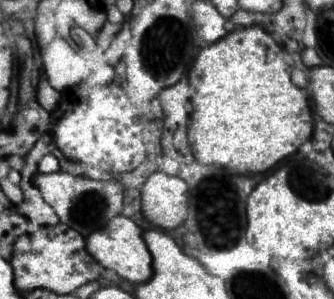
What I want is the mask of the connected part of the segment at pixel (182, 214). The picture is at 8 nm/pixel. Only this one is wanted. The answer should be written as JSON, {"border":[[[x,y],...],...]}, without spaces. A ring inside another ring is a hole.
{"border":[[[154,171],[141,188],[141,205],[144,217],[150,225],[167,232],[176,229],[188,215],[188,185],[180,177]]]}

